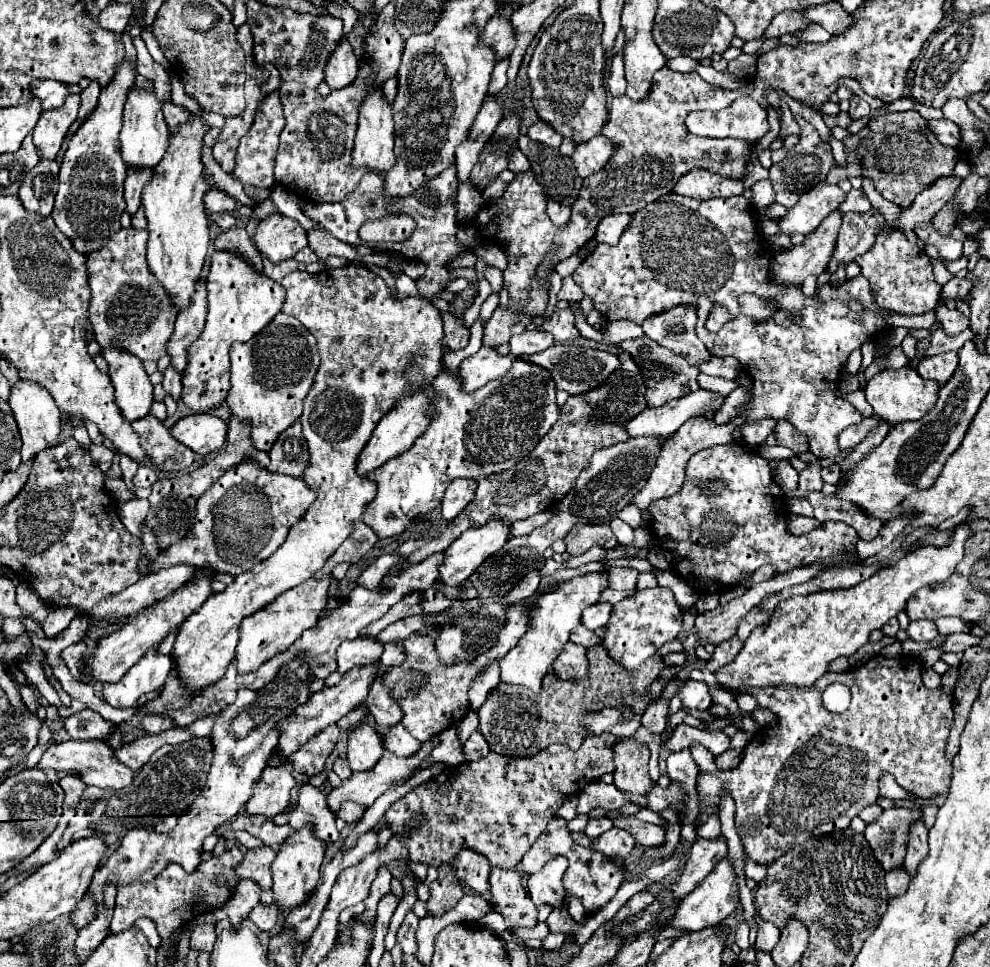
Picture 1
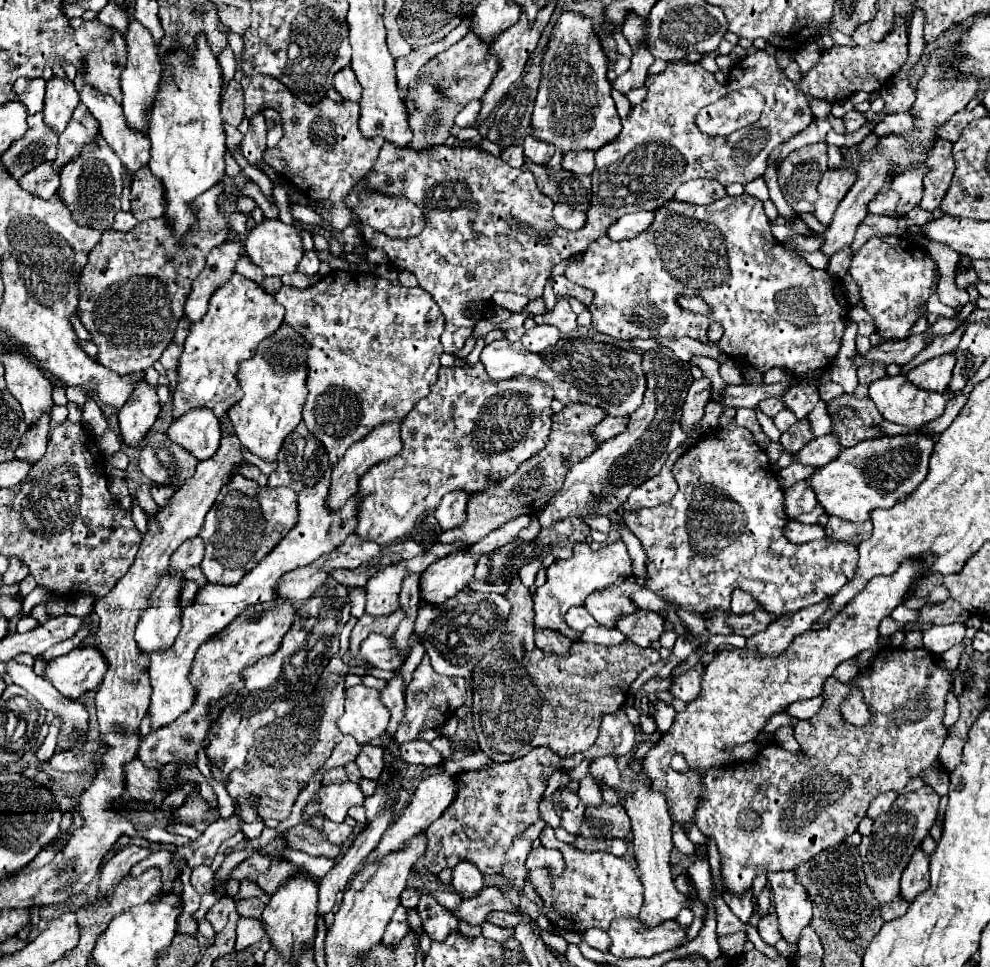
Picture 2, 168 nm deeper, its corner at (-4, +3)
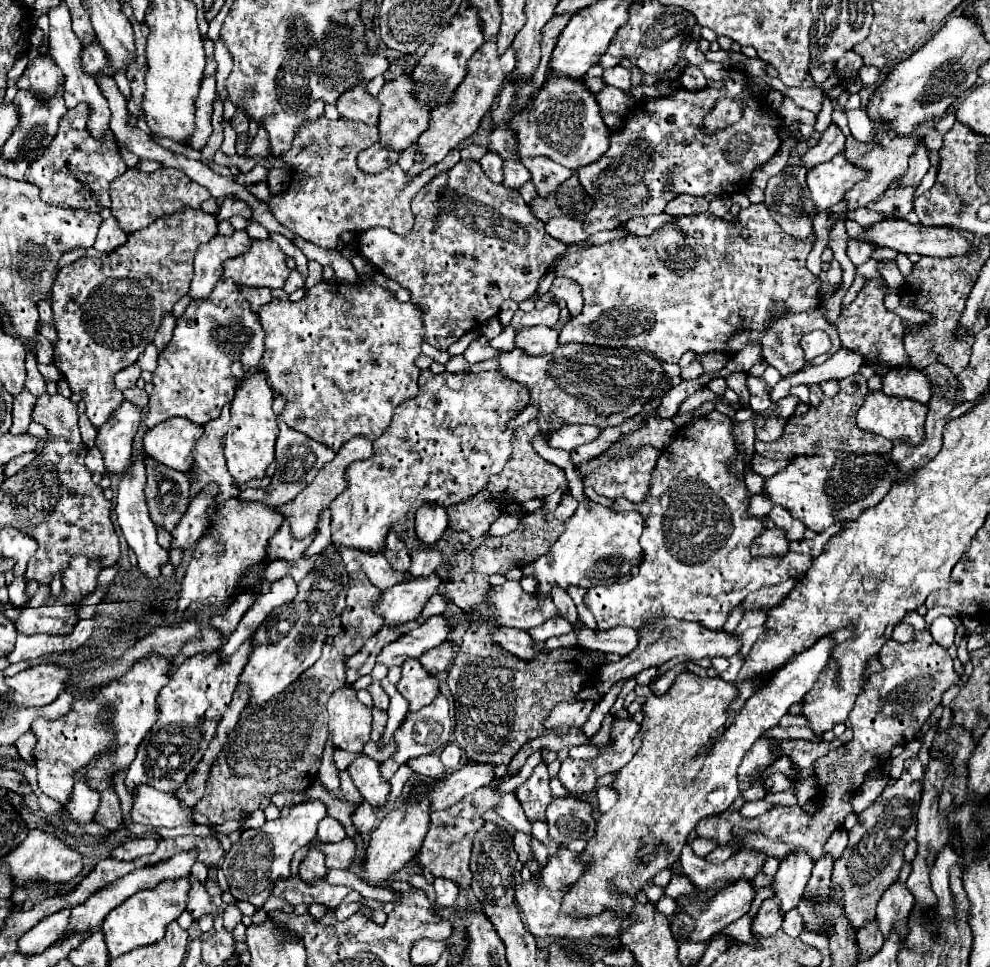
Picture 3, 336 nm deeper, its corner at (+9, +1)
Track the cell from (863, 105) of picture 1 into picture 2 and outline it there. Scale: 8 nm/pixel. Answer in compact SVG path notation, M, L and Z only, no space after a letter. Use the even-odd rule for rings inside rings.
M851 110L851 112L847 112L843 116L843 122L845 122L845 130L851 134L851 132L859 130L865 124L865 116L861 112L857 112L857 110Z

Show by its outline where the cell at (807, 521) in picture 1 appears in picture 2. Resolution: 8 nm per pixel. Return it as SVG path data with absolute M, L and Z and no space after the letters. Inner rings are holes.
M789 522L785 526L785 538L793 544L803 544L809 540L823 540L825 530L819 524L801 524L801 522Z

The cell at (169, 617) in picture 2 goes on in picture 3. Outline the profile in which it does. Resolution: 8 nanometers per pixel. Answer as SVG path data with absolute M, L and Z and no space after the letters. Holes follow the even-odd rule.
M138 456L134 460L132 470L122 478L120 488L118 488L118 496L116 496L116 520L124 532L124 538L128 542L128 546L136 552L138 556L138 570L146 576L146 578L160 578L160 568L170 560L168 552L158 544L156 540L156 526L150 520L148 514L148 506L146 506L146 498L144 498L144 482L146 482L146 474L144 474L144 464L142 464L142 456Z

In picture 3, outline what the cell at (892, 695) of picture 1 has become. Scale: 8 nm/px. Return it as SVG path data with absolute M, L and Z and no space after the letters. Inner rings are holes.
M926 630L916 632L914 640L908 644L888 640L879 656L882 670L868 678L848 715L854 733L852 740L830 750L826 756L814 762L814 776L820 788L820 808L806 812L800 804L776 804L758 818L744 818L740 810L724 810L720 814L702 818L694 828L696 834L706 840L714 840L718 848L740 840L738 850L752 850L778 860L784 860L790 852L800 850L810 854L812 860L822 858L826 840L834 830L842 828L844 818L852 812L852 798L860 794L868 772L880 768L880 764L886 764L896 746L916 740L920 728L940 704L942 694L950 686L960 684L960 674L954 670L948 650L934 644L930 632ZM846 794L848 800L844 802Z

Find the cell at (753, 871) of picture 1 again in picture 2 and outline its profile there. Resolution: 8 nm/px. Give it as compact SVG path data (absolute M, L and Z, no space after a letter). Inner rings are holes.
M795 870L771 872L769 886L779 916L779 930L787 942L797 944L801 930L811 922L811 900L807 898L807 890L795 878Z

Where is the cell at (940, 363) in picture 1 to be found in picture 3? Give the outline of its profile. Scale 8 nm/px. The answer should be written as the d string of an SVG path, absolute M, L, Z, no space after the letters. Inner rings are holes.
M898 366L898 368L890 368L890 372L884 374L882 392L886 392L888 396L912 398L912 400L928 404L930 392L932 392L932 382L918 368Z

